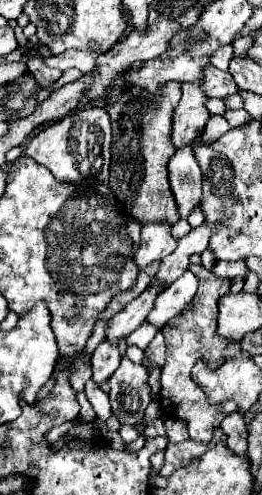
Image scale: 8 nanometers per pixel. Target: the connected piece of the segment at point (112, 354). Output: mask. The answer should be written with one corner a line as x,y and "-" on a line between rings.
104,339
96,347
96,351
92,353
92,359
90,361
92,361
92,371
94,371
92,379
96,383
102,383
102,381
106,381
118,369
118,363
120,363
120,347
114,345
114,343
110,343
108,339

